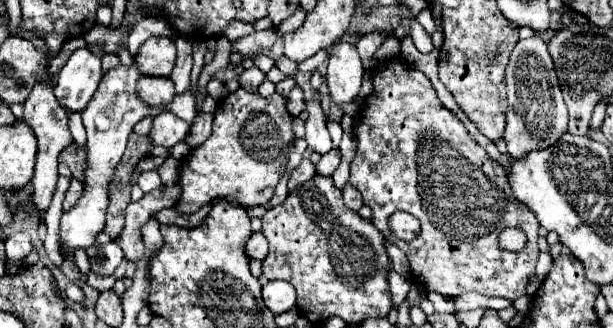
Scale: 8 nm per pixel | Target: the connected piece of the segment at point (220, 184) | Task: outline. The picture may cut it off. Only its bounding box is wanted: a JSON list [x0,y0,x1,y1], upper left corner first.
[174,89,294,215]

